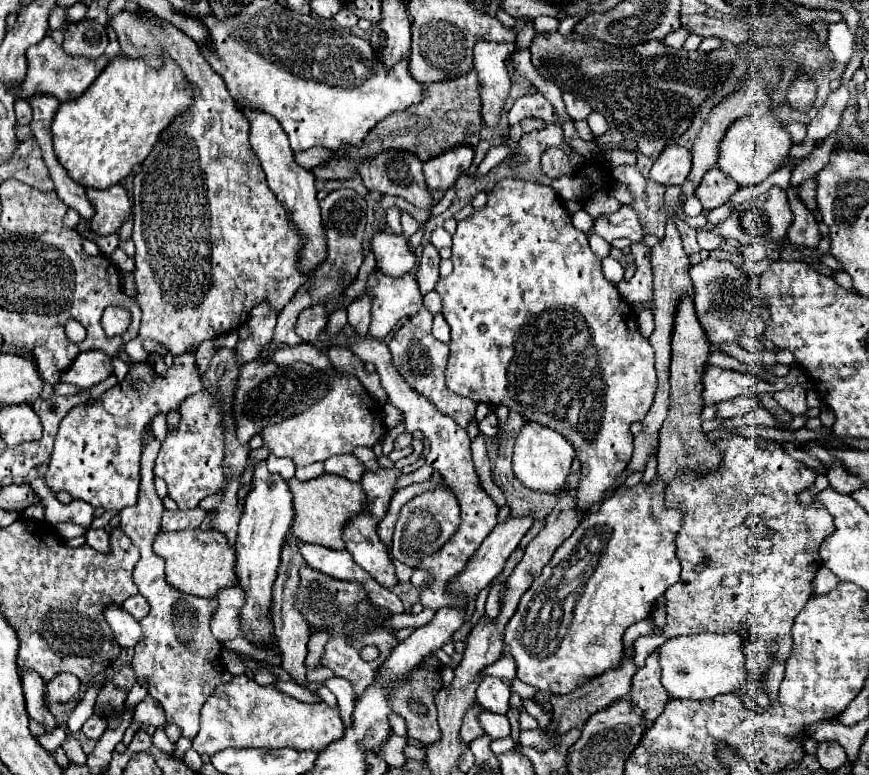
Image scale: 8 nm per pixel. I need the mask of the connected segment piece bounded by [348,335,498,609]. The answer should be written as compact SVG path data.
M352 335L348 341L350 341L352 353L356 353L364 363L370 361L370 363L376 365L376 373L382 379L382 387L386 389L390 403L406 415L408 431L420 429L424 433L424 437L430 443L430 449L428 449L428 455L426 455L426 463L432 465L444 477L444 481L454 489L456 499L460 503L462 525L460 525L458 533L442 547L442 551L438 551L434 557L426 557L426 561L422 561L422 565L420 565L422 569L426 569L432 575L430 583L426 585L428 589L422 589L422 593L420 593L420 603L424 607L438 609L438 605L448 605L448 599L450 599L450 597L446 597L446 583L464 569L464 565L470 559L470 555L480 547L484 537L494 529L498 507L490 499L490 495L482 491L482 487L478 483L478 475L474 471L472 453L470 453L470 439L468 439L466 431L458 429L458 425L454 425L454 421L450 421L450 417L438 413L434 409L434 405L426 397L418 395L414 389L410 389L406 385L406 381L394 369L388 345L382 339L374 339L370 335Z

